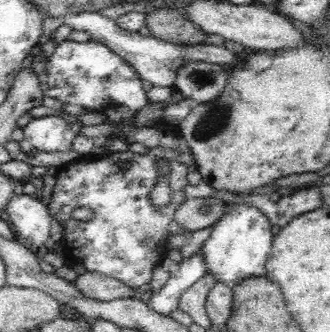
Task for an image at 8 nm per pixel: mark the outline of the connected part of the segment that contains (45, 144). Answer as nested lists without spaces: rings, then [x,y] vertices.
[[[58,116],[33,118],[23,126],[24,138],[42,152],[66,152],[71,149],[77,128]]]

